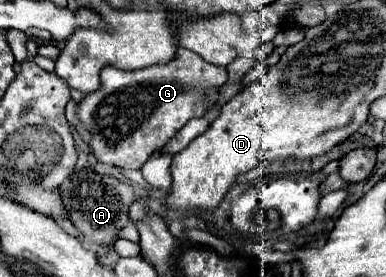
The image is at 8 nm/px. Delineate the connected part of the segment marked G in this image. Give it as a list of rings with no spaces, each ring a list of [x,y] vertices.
[[[179,47],[177,57],[165,65],[151,65],[137,71],[117,71],[117,69],[103,69],[101,71],[101,89],[85,95],[79,103],[77,117],[83,125],[93,133],[91,151],[93,155],[109,165],[121,169],[141,169],[141,165],[159,151],[175,133],[193,117],[205,117],[205,113],[213,107],[205,101],[205,93],[211,87],[221,87],[227,81],[227,69],[223,66],[211,65],[197,53]]]

